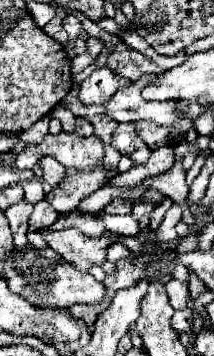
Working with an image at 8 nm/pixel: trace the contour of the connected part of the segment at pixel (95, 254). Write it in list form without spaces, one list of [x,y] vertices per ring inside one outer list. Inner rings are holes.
[[[42,228],[40,234],[52,250],[56,250],[66,262],[74,264],[82,272],[88,272],[94,264],[102,266],[106,262],[106,250],[114,242],[118,242],[118,234],[110,230],[106,230],[100,238],[90,238],[76,228],[60,232],[50,232],[48,228]]]

